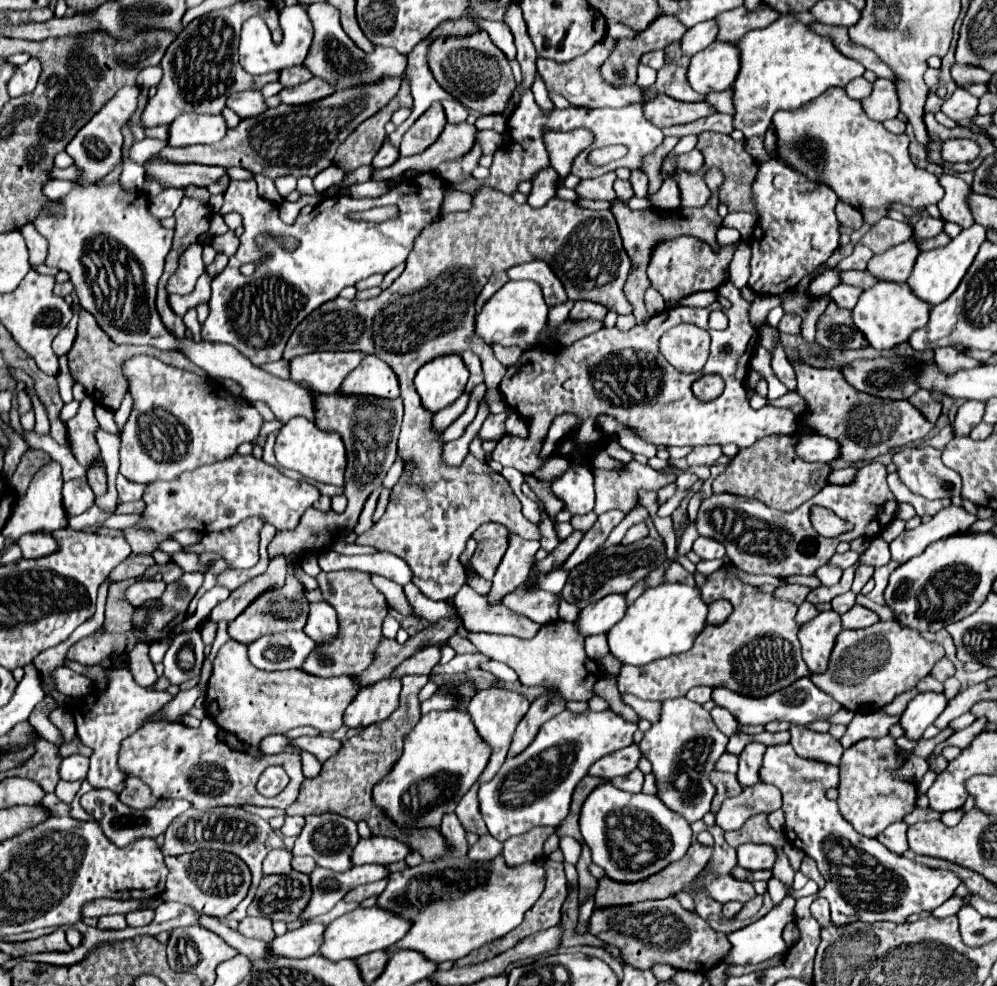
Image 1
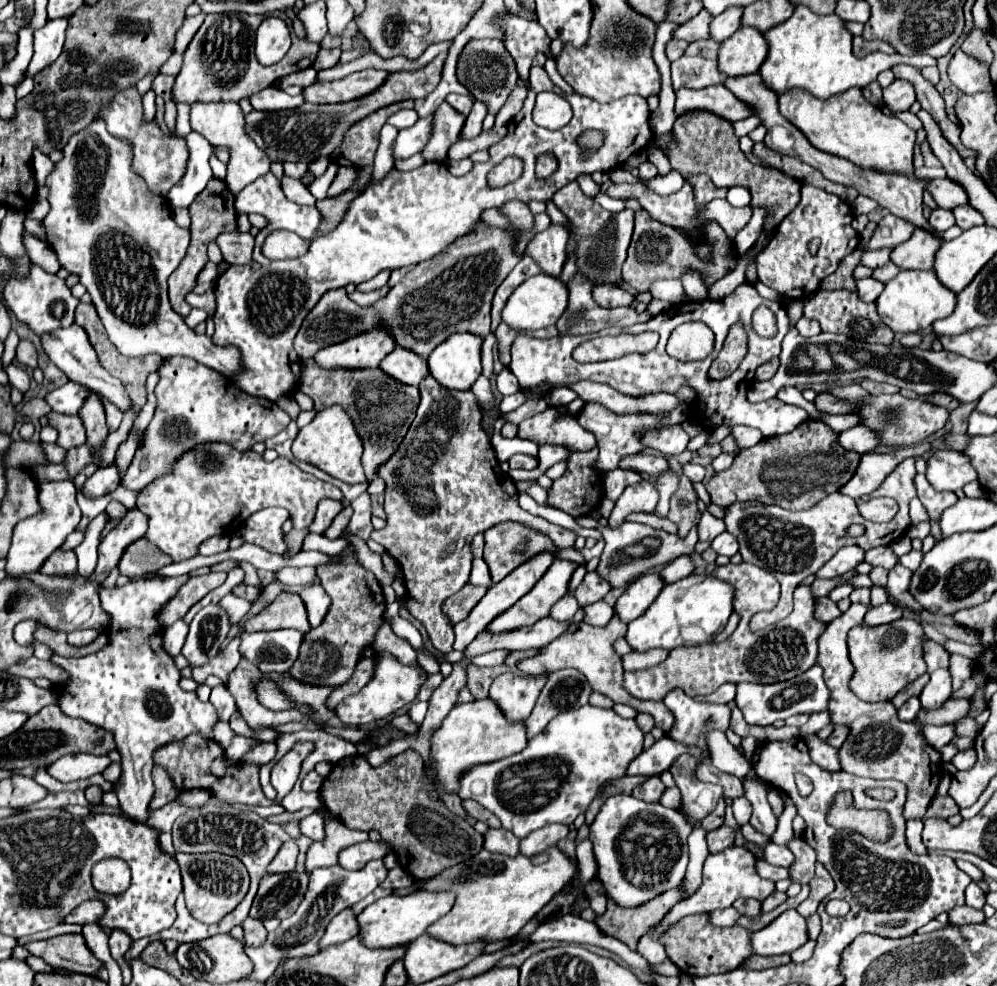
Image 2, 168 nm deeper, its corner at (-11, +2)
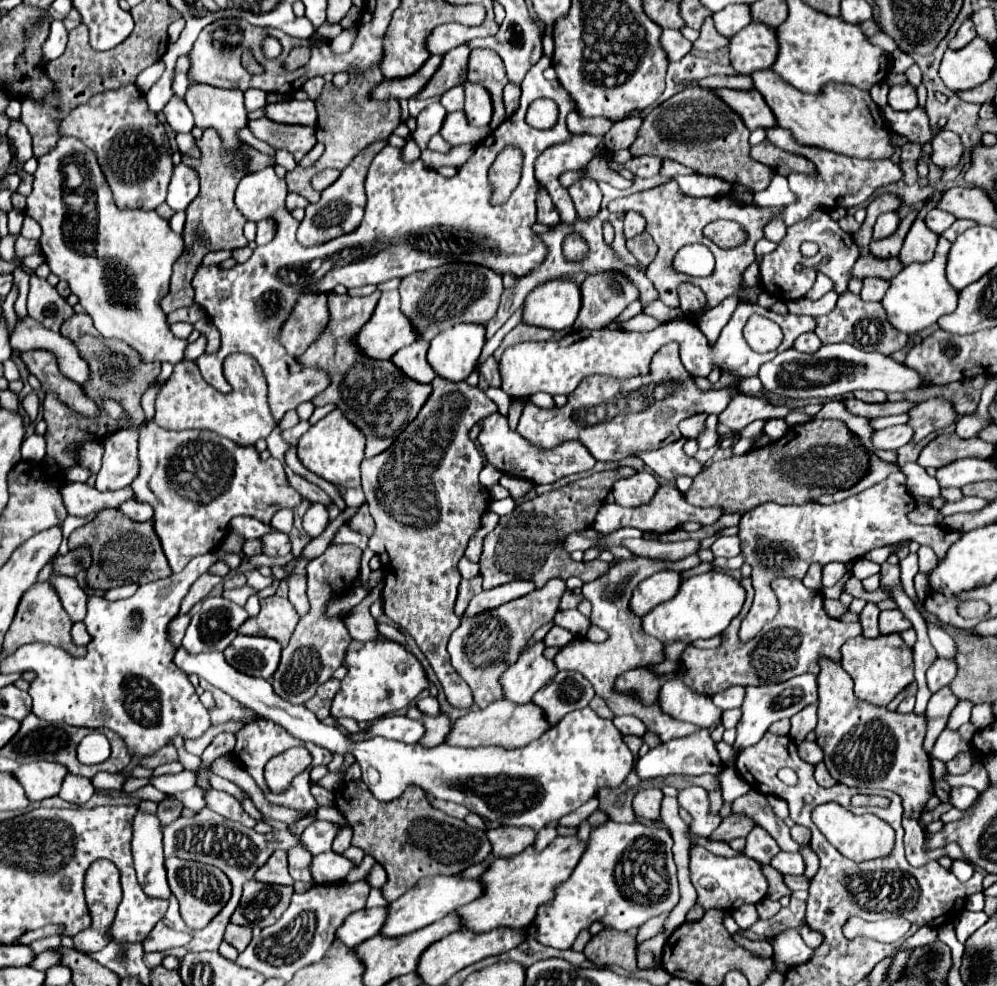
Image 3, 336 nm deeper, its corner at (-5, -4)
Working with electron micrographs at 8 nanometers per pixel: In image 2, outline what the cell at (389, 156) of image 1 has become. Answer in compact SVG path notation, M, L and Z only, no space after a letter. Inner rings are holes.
M427 116L427 118L419 118L415 126L401 130L393 146L393 156L409 158L413 154L419 154L431 136L431 128L433 128L433 116Z

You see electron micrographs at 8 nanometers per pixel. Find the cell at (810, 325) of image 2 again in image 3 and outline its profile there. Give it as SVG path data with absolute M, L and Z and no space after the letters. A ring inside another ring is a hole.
M805 332L805 334L801 334L801 336L795 340L793 346L795 346L797 350L803 350L803 352L813 352L813 350L817 350L817 348L821 346L821 340L817 338L815 332Z

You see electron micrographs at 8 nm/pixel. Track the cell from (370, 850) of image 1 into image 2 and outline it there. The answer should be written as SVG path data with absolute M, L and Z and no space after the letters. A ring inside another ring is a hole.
M361 842L361 844L353 844L349 848L345 848L343 852L339 852L339 866L347 868L347 870L359 870L363 868L369 860L375 858L385 858L385 854L391 852L391 846L385 842Z

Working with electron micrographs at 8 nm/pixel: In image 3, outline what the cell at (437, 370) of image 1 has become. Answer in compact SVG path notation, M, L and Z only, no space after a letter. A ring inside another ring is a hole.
M465 324L449 328L431 340L427 360L437 376L449 382L463 382L475 370L485 346L485 328Z

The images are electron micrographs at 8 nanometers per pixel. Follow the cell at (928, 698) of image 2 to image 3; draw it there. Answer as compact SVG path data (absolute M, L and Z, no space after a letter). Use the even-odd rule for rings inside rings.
M937 658L935 664L927 670L927 686L929 686L929 690L935 694L943 686L949 686L951 680L955 678L955 674L957 674L957 664L955 662Z

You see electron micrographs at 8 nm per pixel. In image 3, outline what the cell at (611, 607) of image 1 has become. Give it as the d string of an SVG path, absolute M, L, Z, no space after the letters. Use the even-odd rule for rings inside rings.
M657 572L649 578L645 578L637 590L633 590L629 608L635 616L645 616L647 612L651 612L657 604L669 600L675 596L675 592L679 590L681 584L681 576L677 572Z

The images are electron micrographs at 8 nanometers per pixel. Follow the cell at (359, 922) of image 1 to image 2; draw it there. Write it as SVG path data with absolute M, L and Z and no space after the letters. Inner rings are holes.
M419 888L411 894L405 896L387 896L381 898L373 904L369 904L361 914L359 914L359 938L367 948L393 948L393 946L403 946L419 938L429 924L445 916L455 902L453 892L431 892L425 888Z

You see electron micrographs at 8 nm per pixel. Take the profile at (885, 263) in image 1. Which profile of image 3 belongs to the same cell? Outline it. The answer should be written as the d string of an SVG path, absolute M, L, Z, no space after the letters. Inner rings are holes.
M917 218L905 238L905 244L901 248L901 254L899 254L899 262L903 266L909 266L913 262L929 262L935 254L935 246L937 246L937 234L933 234L925 222L921 218Z

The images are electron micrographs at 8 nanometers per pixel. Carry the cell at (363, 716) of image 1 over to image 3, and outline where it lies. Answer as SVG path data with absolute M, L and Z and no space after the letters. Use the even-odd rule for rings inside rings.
M387 638L385 642L351 642L345 654L345 664L349 666L349 674L341 680L341 690L333 698L333 706L331 706L333 718L353 718L357 722L373 722L387 714L407 708L417 698L417 694L427 688L427 678L421 662L407 648Z

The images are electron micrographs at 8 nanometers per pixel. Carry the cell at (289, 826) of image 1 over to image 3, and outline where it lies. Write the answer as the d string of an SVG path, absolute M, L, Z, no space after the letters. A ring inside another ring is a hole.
M315 820L311 822L303 834L301 834L301 844L313 854L321 854L321 852L329 852L331 850L331 842L337 834L337 826L331 824L331 822L321 822L321 820Z

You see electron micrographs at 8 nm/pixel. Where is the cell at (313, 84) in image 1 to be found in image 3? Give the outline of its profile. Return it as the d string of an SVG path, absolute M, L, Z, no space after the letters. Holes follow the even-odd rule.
M429 56L427 62L413 74L407 78L385 78L383 82L379 82L377 86L373 86L371 96L375 100L401 100L401 98L413 98L417 94L417 90L421 90L421 86L425 86L425 82L429 82L429 78L435 74L437 66L441 64L439 56Z

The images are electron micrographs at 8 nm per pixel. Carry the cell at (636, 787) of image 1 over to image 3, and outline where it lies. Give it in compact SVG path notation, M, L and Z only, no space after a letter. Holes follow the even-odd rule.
M659 788L641 790L633 798L633 810L637 816L645 820L659 820L659 808L661 808L663 792Z

